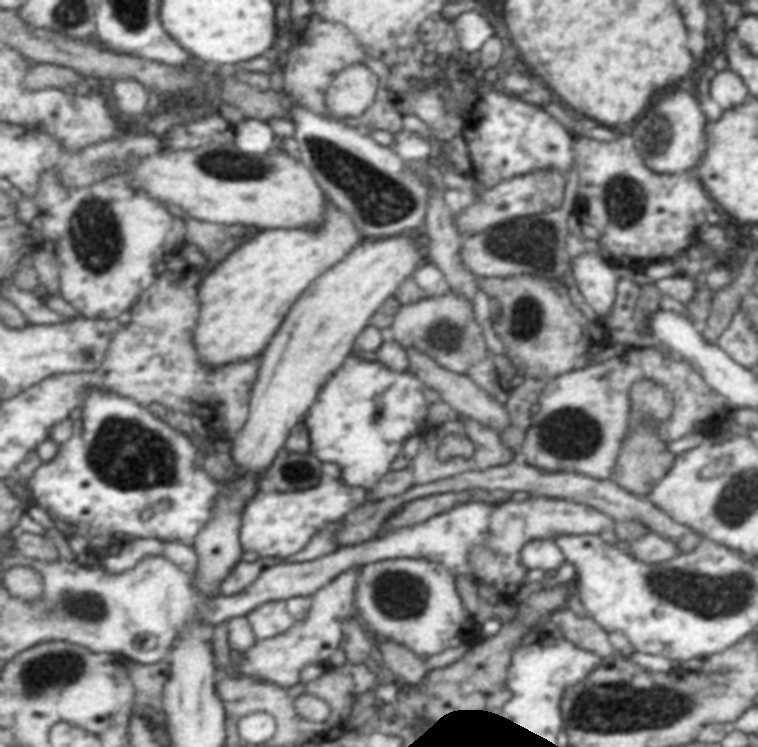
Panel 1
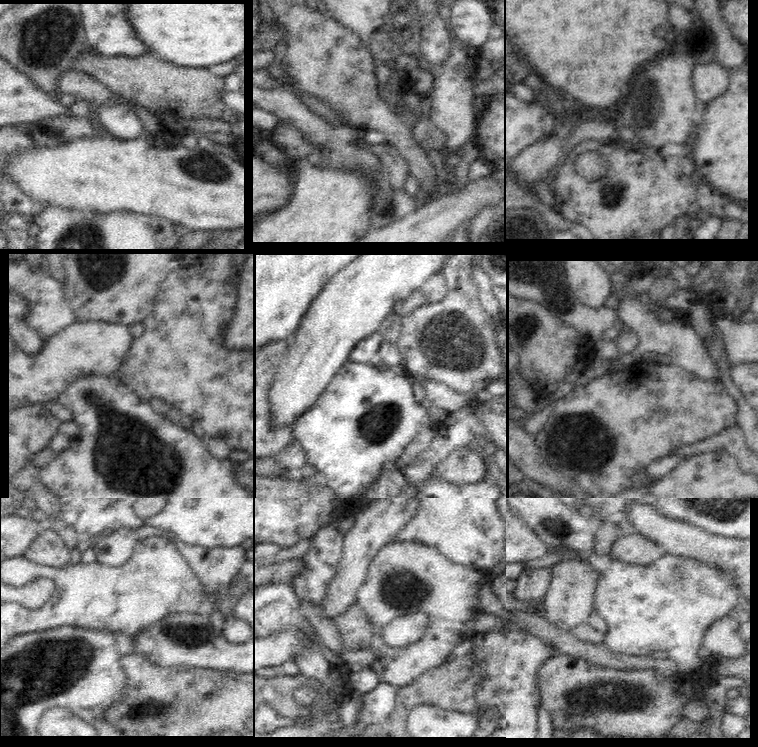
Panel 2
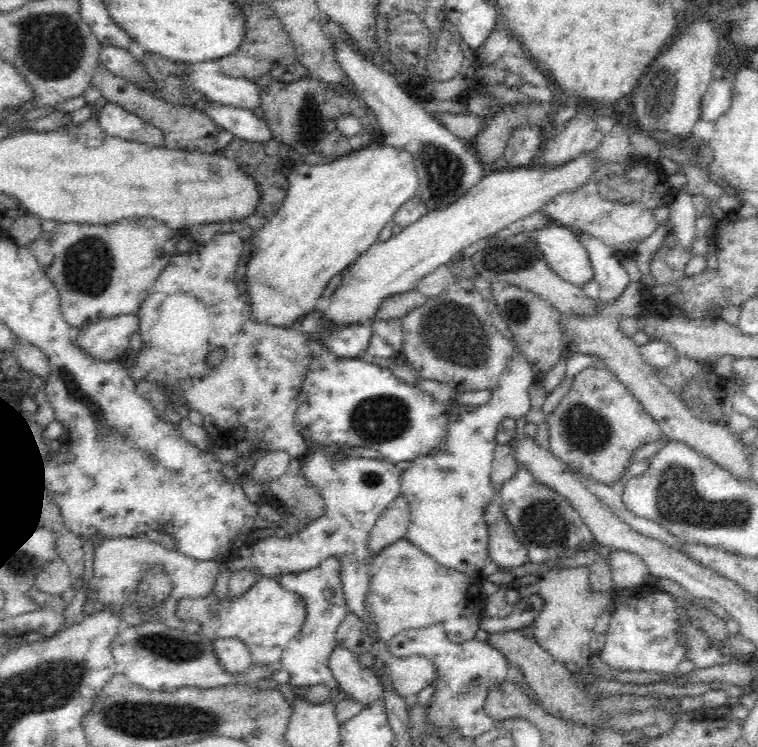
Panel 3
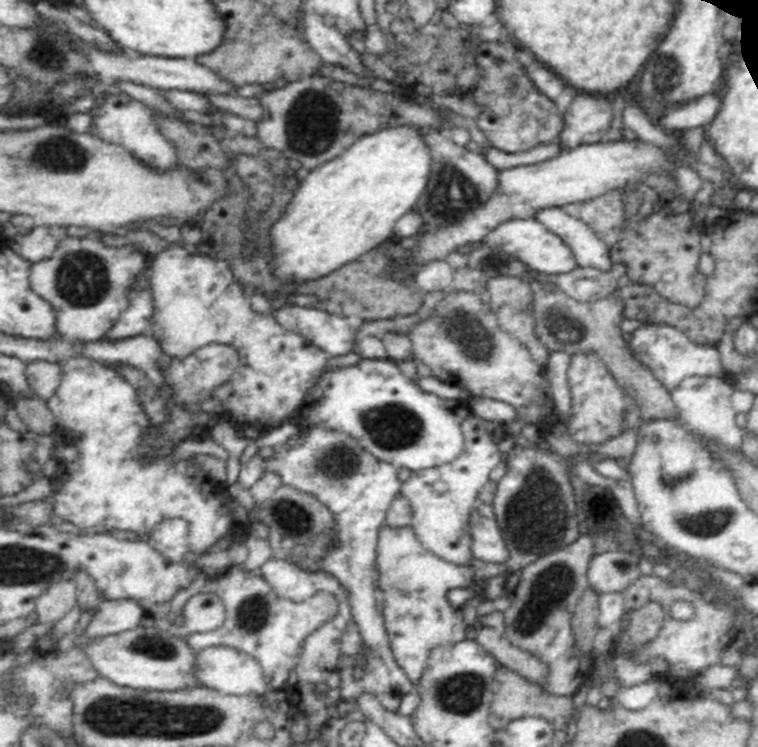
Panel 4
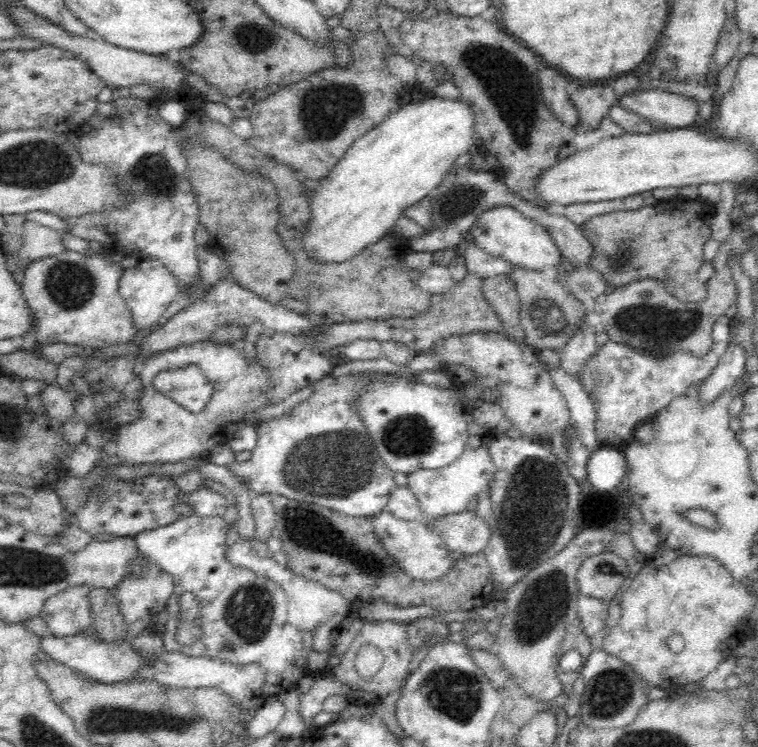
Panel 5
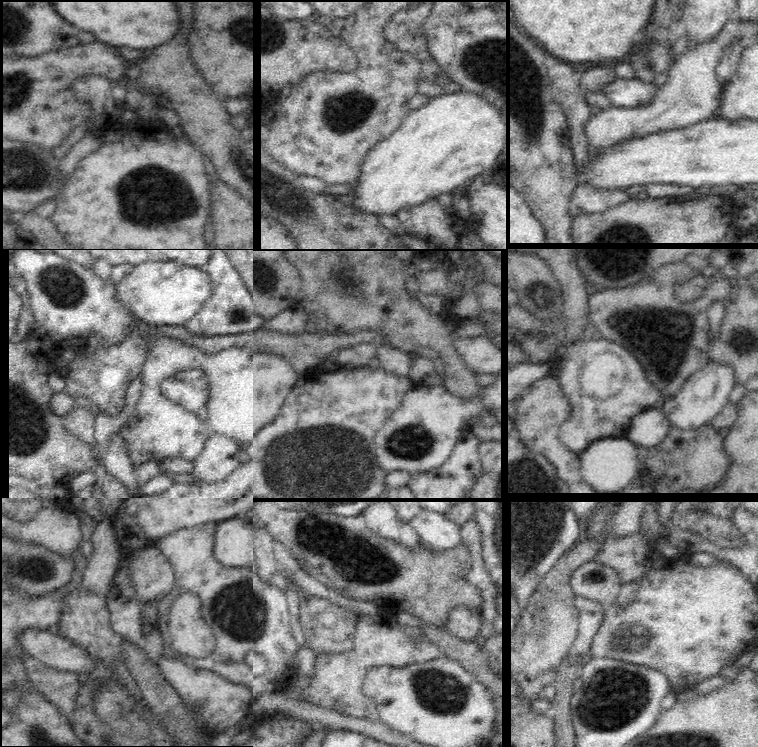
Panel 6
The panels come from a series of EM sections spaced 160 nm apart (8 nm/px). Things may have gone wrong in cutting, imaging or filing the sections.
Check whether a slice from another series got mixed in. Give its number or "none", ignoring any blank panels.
none

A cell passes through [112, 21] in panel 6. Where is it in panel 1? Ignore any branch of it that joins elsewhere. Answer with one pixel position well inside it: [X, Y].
[223, 20]

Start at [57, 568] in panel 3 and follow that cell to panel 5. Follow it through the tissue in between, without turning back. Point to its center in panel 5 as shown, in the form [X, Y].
[68, 614]

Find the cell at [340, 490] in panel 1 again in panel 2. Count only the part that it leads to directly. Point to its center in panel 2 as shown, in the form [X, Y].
[127, 460]

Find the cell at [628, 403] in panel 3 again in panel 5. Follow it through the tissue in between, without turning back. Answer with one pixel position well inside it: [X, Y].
[583, 345]

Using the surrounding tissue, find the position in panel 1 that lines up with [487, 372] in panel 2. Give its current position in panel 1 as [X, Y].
[485, 367]

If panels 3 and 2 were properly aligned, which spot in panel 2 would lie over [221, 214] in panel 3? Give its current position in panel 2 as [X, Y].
[212, 218]

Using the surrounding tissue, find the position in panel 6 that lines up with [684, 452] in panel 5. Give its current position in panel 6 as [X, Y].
[686, 447]

